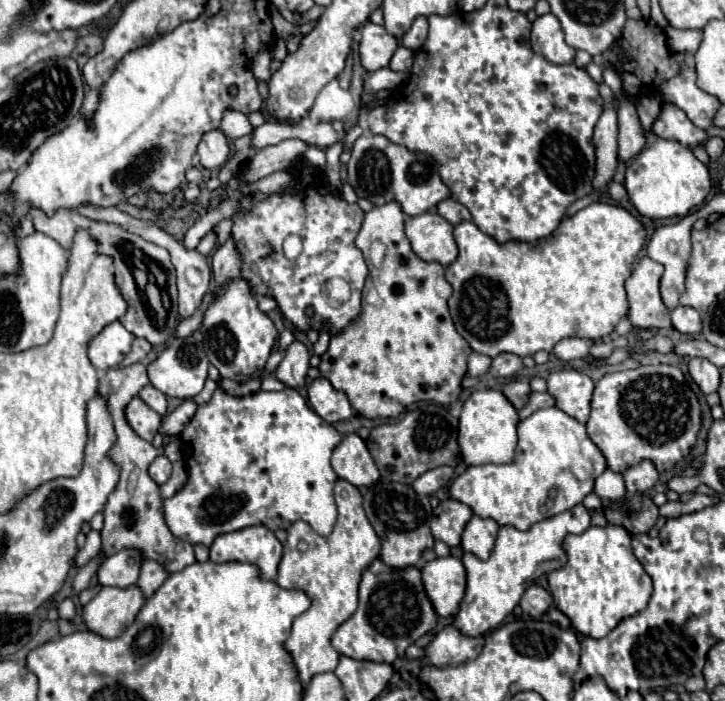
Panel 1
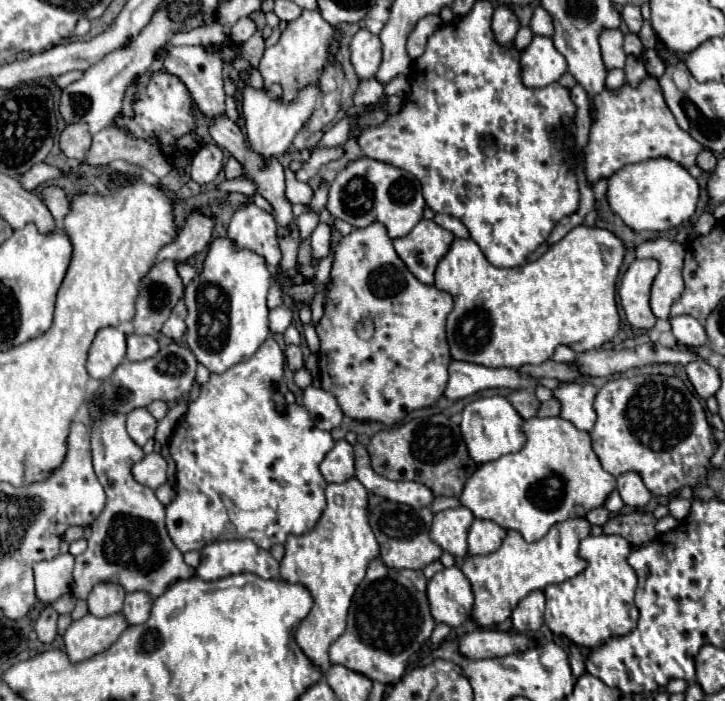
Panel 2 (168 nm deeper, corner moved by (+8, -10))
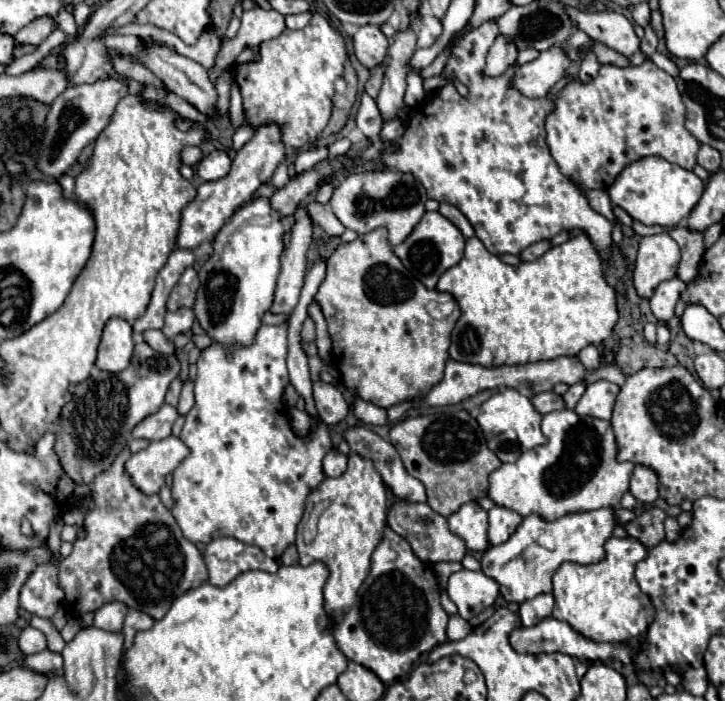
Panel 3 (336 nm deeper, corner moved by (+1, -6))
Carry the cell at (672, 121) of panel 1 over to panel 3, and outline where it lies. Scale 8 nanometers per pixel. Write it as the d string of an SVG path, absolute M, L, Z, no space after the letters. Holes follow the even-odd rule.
M645 60L641 66L601 66L597 78L589 84L581 84L579 80L567 84L557 98L555 110L545 120L547 130L547 146L551 150L553 160L559 170L575 180L581 188L609 188L619 172L645 156L661 156L671 164L693 170L697 164L699 142L685 128L685 106L681 102L681 94L677 90L677 82L665 70L657 68L651 60Z

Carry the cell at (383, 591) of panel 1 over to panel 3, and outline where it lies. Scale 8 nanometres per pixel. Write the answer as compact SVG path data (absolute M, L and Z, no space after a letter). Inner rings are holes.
M387 526L383 542L371 556L371 572L359 588L357 602L335 628L333 638L351 662L371 668L385 684L391 684L405 678L431 648L447 640L447 620L449 616L439 602L439 584L433 568L421 562L407 540Z

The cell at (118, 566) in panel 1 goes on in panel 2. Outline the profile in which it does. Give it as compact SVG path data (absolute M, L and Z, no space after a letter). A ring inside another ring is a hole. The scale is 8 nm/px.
M98 584L88 596L88 610L98 618L118 614L122 610L124 596L126 592L118 584Z

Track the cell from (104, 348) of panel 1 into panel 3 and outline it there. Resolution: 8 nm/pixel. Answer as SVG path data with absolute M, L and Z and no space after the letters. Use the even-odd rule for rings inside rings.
M111 318L103 328L103 338L97 352L97 368L105 372L121 372L127 368L133 352L133 330L123 318Z

